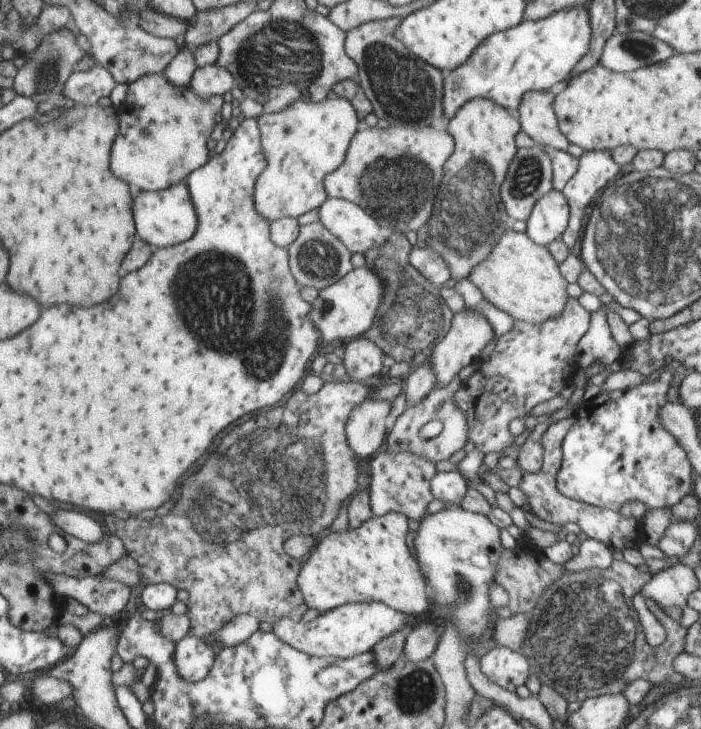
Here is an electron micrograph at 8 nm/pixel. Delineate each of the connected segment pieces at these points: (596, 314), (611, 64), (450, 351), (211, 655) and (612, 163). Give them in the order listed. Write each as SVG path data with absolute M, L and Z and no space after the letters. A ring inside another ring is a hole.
M604 305L592 312L590 330L578 342L576 362L581 368L588 368L594 362L602 362L603 365L610 366L622 354L620 346L616 344L610 332L607 310L608 305Z
M617 31L607 42L599 64L612 72L638 70L668 60L676 50L646 32Z
M466 307L466 310L456 312L452 328L448 330L443 341L436 346L432 353L432 362L429 362L429 364L432 364L432 372L436 376L436 383L440 384L440 387L436 384L436 388L446 388L446 384L450 384L464 366L474 364L474 360L478 360L480 352L488 346L488 342L492 338L494 338L492 326L482 316L482 312L478 312L476 308L471 307Z
M188 635L178 643L175 654L180 676L192 684L206 680L216 664L216 656L213 639Z
M610 150L585 151L579 158L576 174L561 190L570 203L570 224L562 234L562 240L569 249L574 248L582 234L582 218L588 204L616 174L620 172L618 162L612 158Z

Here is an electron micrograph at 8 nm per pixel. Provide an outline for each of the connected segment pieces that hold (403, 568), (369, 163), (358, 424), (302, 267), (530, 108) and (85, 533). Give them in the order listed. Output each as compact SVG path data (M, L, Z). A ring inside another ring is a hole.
M402 513L372 516L354 530L333 533L327 531L319 537L318 543L312 549L310 556L304 560L303 570L299 573L298 583L300 590L303 590L307 608L314 608L320 614L324 614L348 602L382 602L404 614L411 614L413 617L424 616L430 600L420 568L416 560L410 556L410 550L406 546L406 534L408 534L408 520Z
M365 126L352 138L340 170L328 178L328 198L354 202L387 231L417 232L434 212L443 182L443 169L454 152L455 139L447 130L436 130L430 126Z
M368 396L352 410L346 435L348 446L358 456L358 461L370 458L383 449L388 433L386 418L391 408L392 401Z
M322 222L299 227L298 236L288 250L291 270L294 270L296 282L301 287L314 287L321 291L346 277L352 270L350 250Z
M532 90L524 94L519 106L519 122L522 130L537 142L538 146L545 148L552 146L556 150L568 150L570 140L567 135L560 132L556 113L554 112L554 99L556 90L538 92Z
M62 505L57 507L56 511L50 514L50 518L56 518L56 524L63 528L64 532L90 543L104 540L106 532L98 520L83 511L62 509Z

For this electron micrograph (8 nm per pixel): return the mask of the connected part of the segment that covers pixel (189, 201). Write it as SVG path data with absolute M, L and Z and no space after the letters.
M180 182L166 190L136 191L135 216L140 236L156 249L178 246L194 238L199 230L200 215L188 182Z

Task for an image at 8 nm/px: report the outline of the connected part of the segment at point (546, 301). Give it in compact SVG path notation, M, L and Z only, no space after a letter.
M513 228L510 233L506 232L502 236L500 242L496 242L490 256L472 270L469 279L482 292L483 300L490 302L495 308L506 312L515 320L525 323L542 324L550 318L558 318L560 314L564 313L564 308L567 306L566 286L568 286L568 282L564 280L564 276L558 268L558 260L546 246L536 244L526 232L517 232Z

